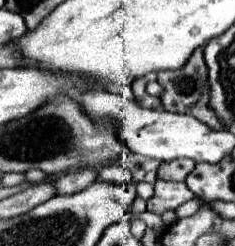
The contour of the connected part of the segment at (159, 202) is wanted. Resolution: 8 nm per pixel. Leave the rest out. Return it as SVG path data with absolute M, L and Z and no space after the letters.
M157 178L155 182L155 196L147 202L147 208L151 212L163 214L165 208L177 208L179 204L197 198L185 182L169 182L169 180L161 180Z

